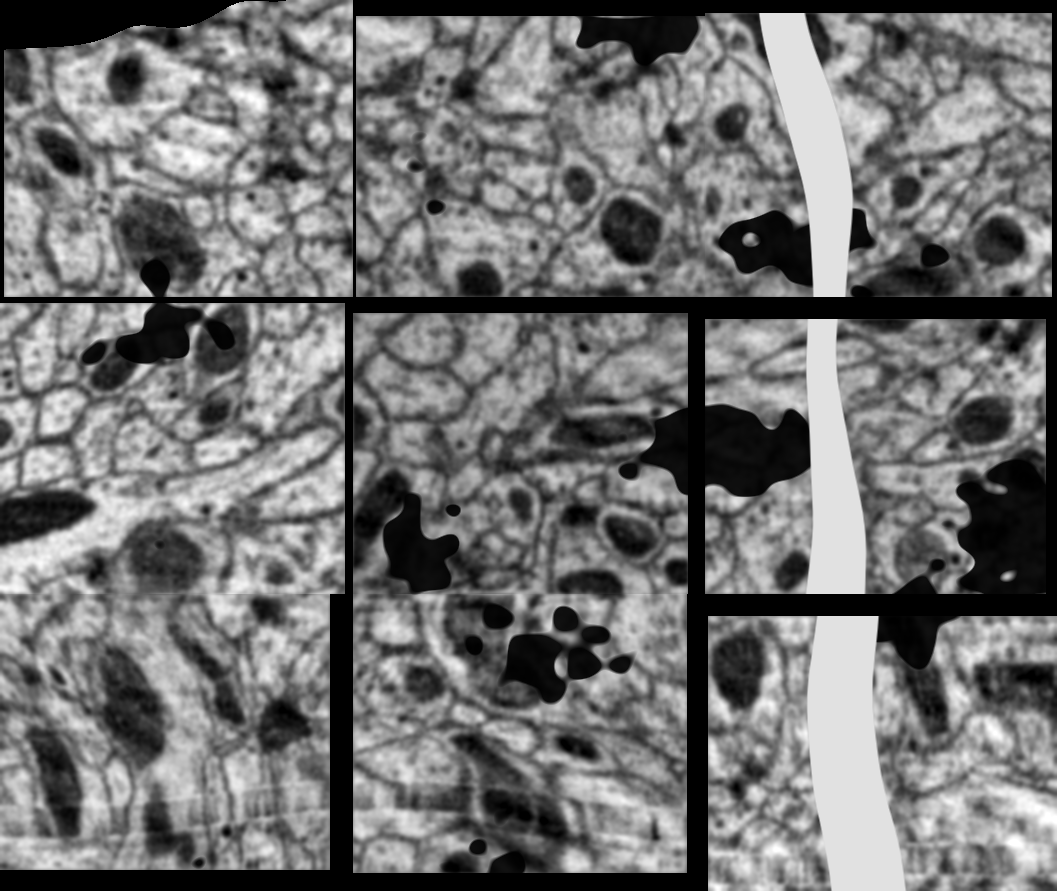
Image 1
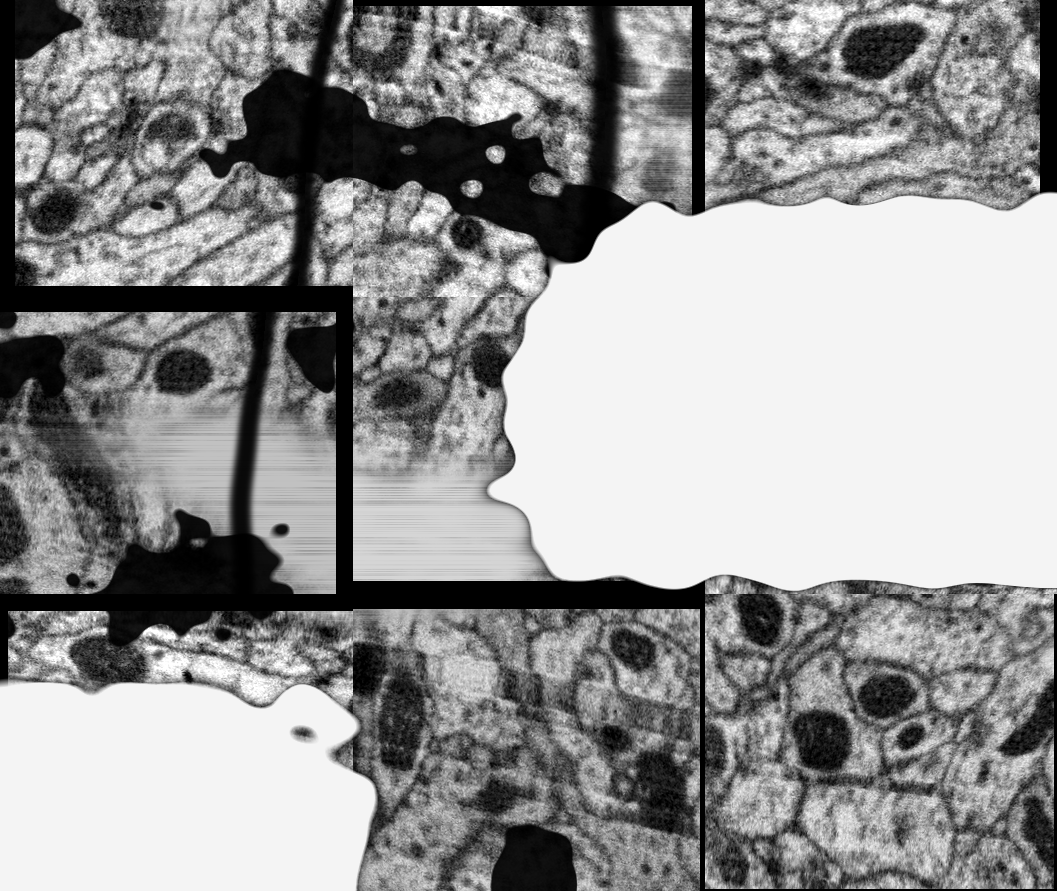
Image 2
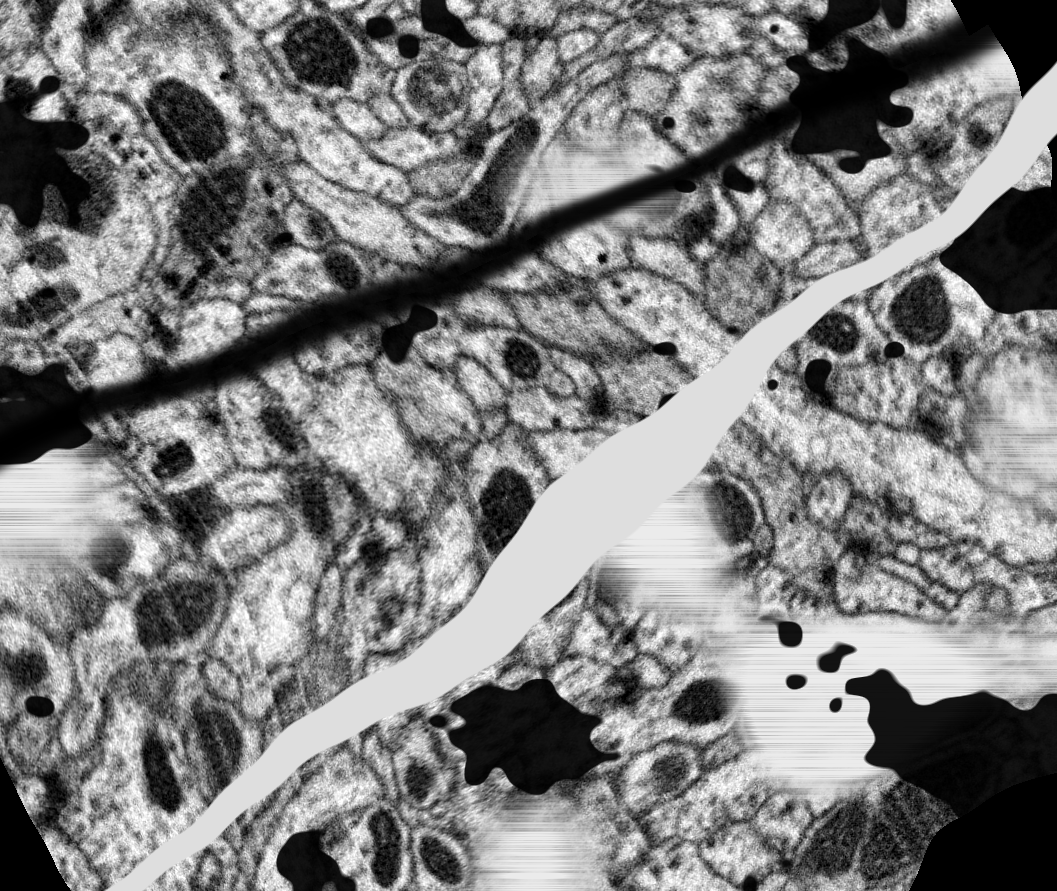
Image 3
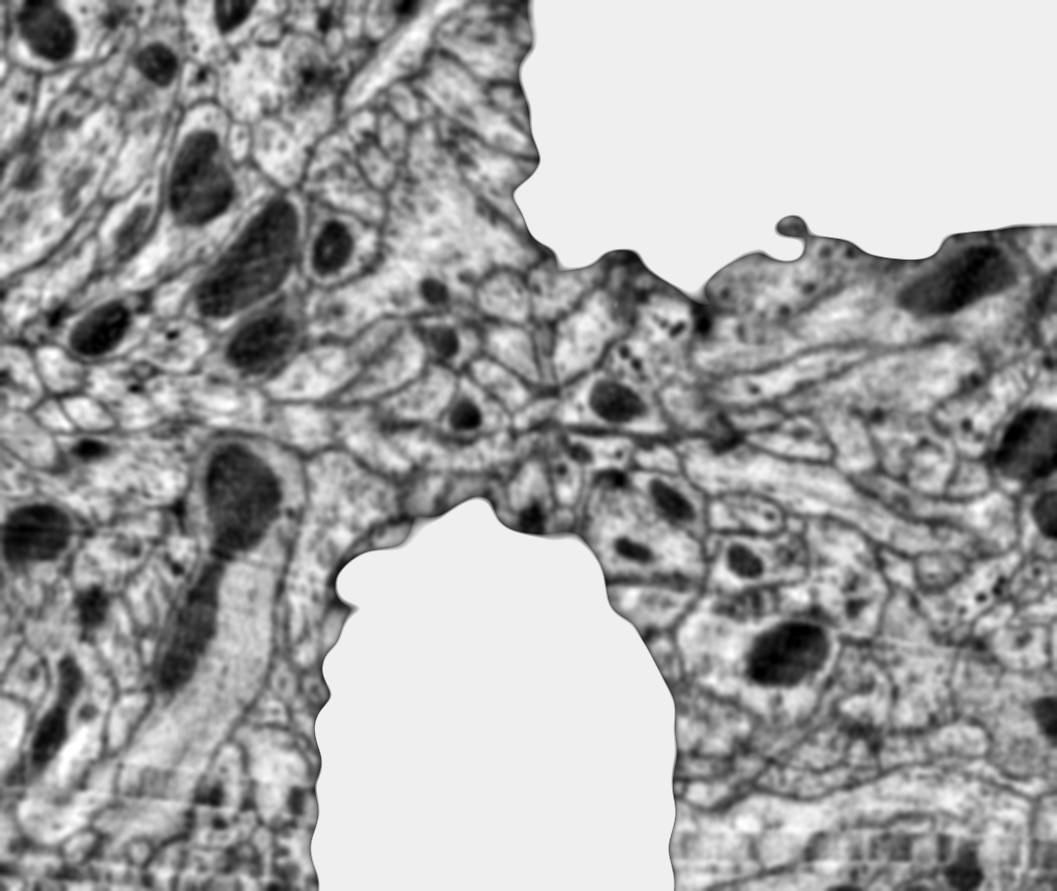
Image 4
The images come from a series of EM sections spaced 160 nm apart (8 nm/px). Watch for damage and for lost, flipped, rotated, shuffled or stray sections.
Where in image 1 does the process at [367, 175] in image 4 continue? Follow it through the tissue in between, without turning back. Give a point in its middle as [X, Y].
[362, 243]

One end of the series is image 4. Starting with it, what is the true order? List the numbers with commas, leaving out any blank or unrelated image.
4, 1, 2, 3

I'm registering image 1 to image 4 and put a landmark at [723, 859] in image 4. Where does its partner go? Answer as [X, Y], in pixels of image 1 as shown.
[731, 882]

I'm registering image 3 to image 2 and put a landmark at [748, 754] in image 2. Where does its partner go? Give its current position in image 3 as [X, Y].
[432, 423]

